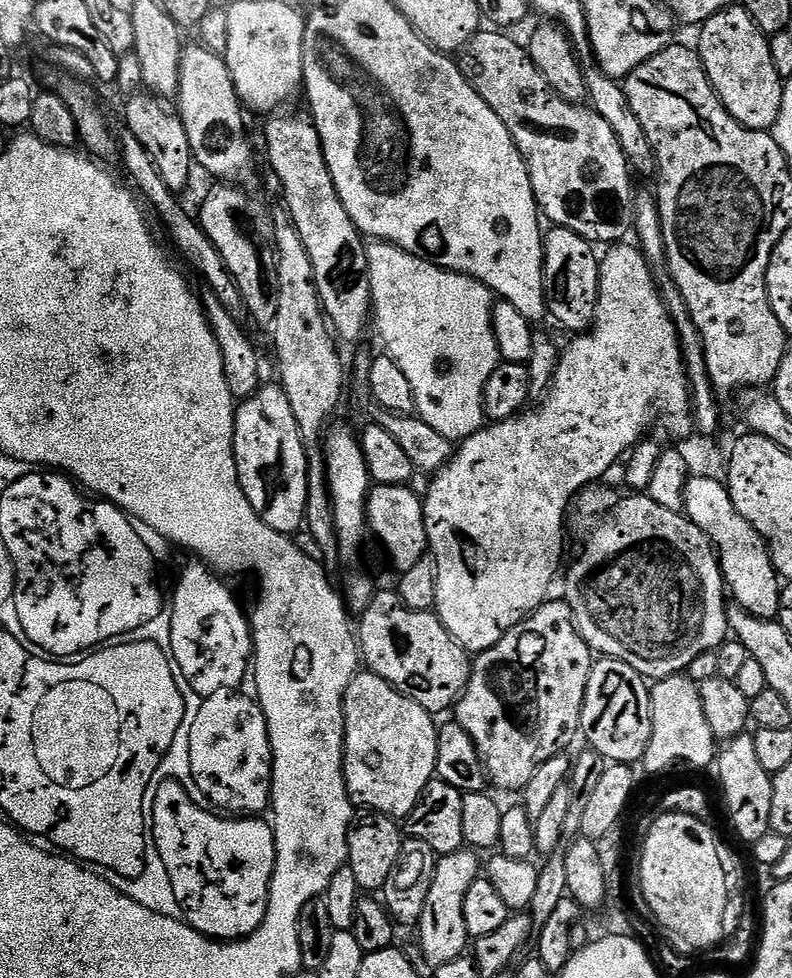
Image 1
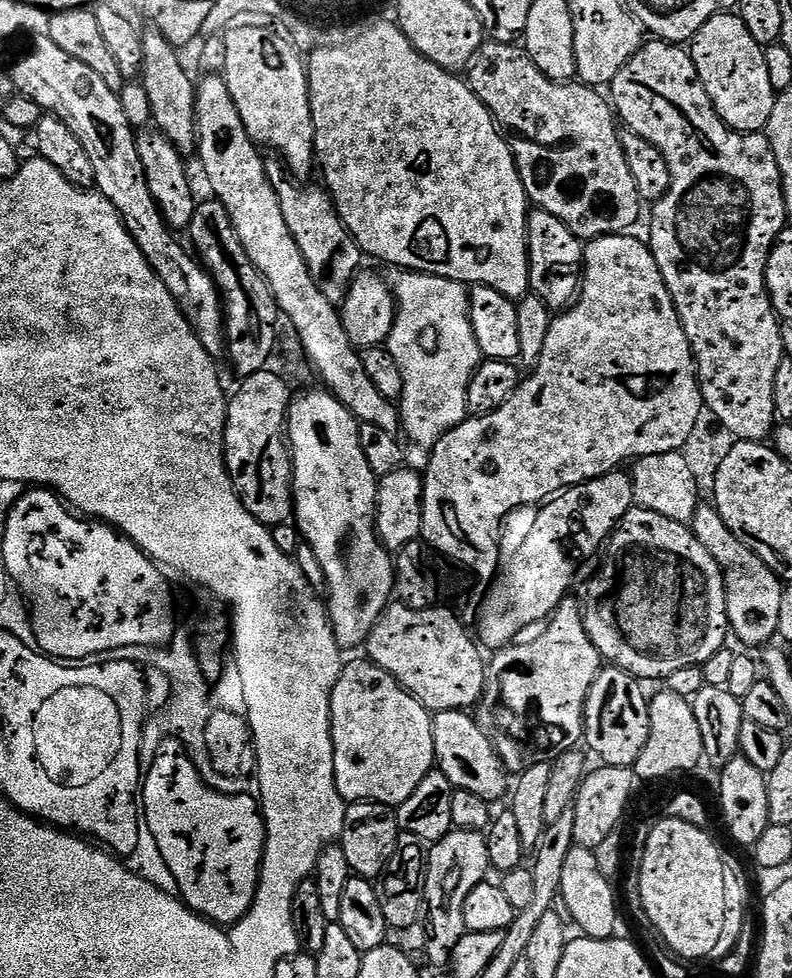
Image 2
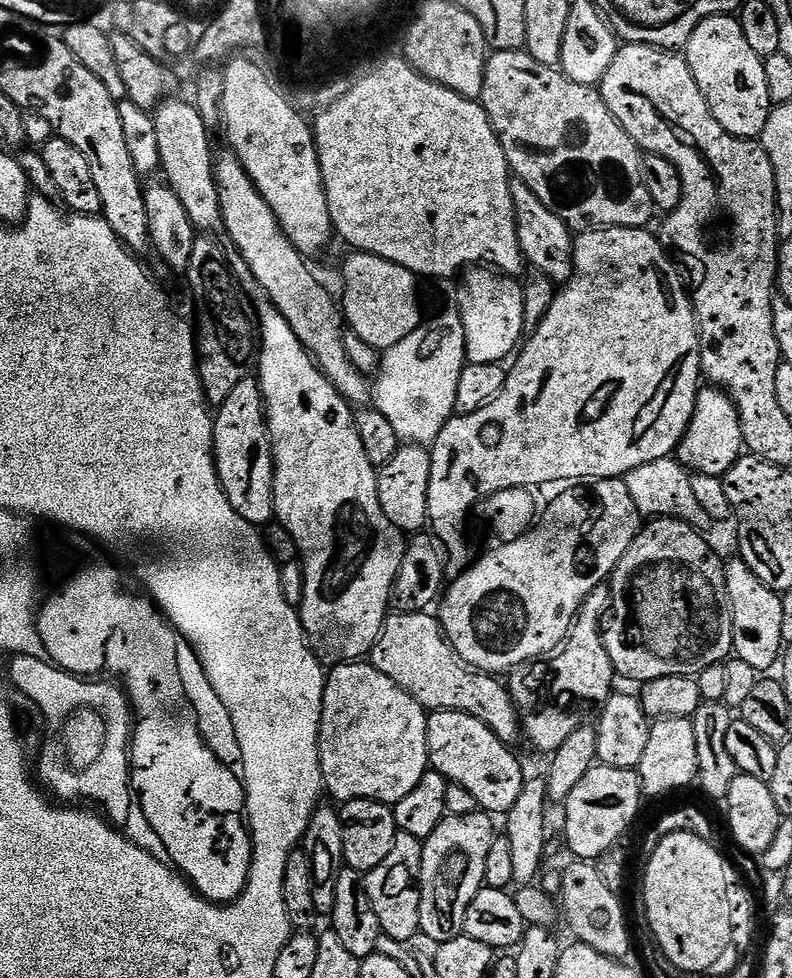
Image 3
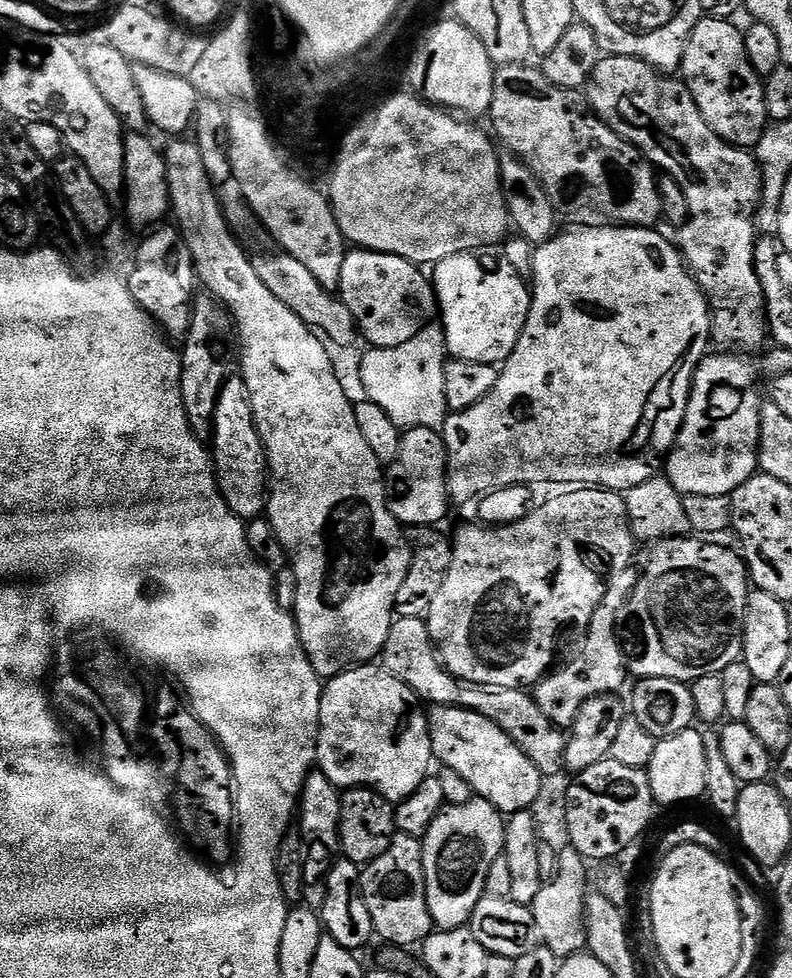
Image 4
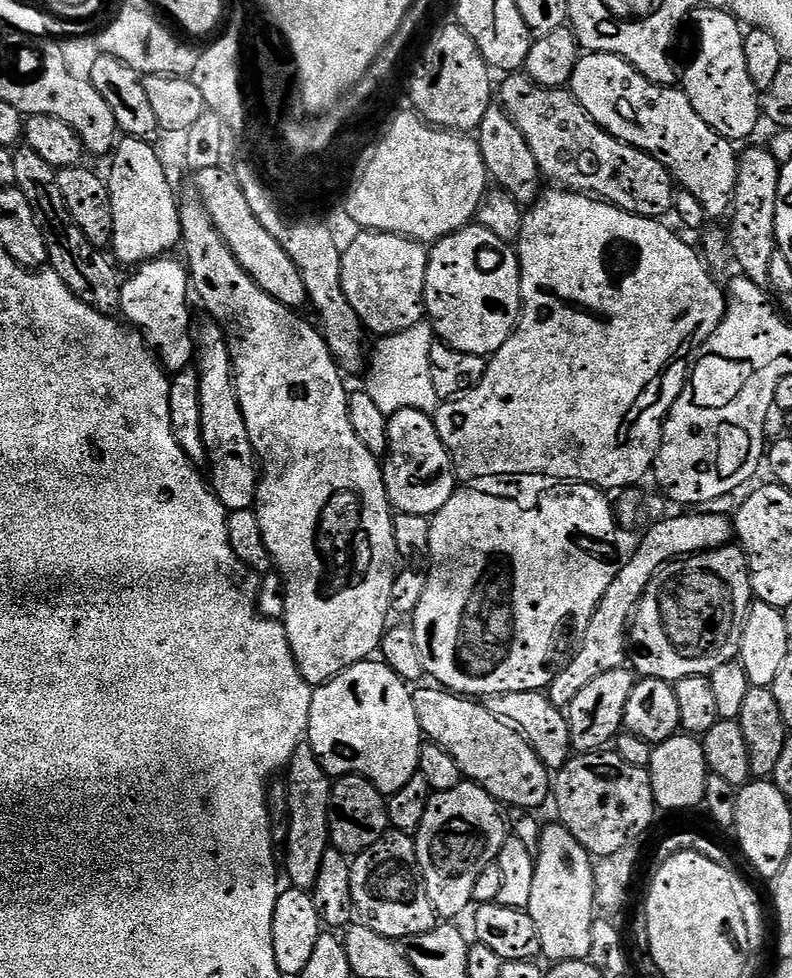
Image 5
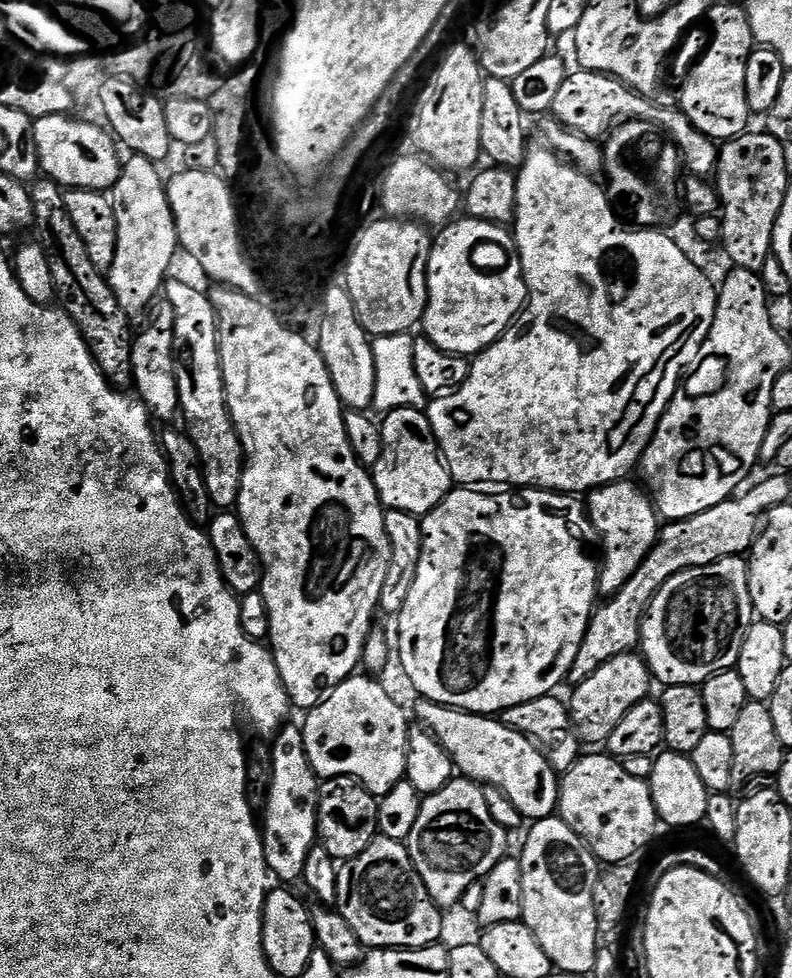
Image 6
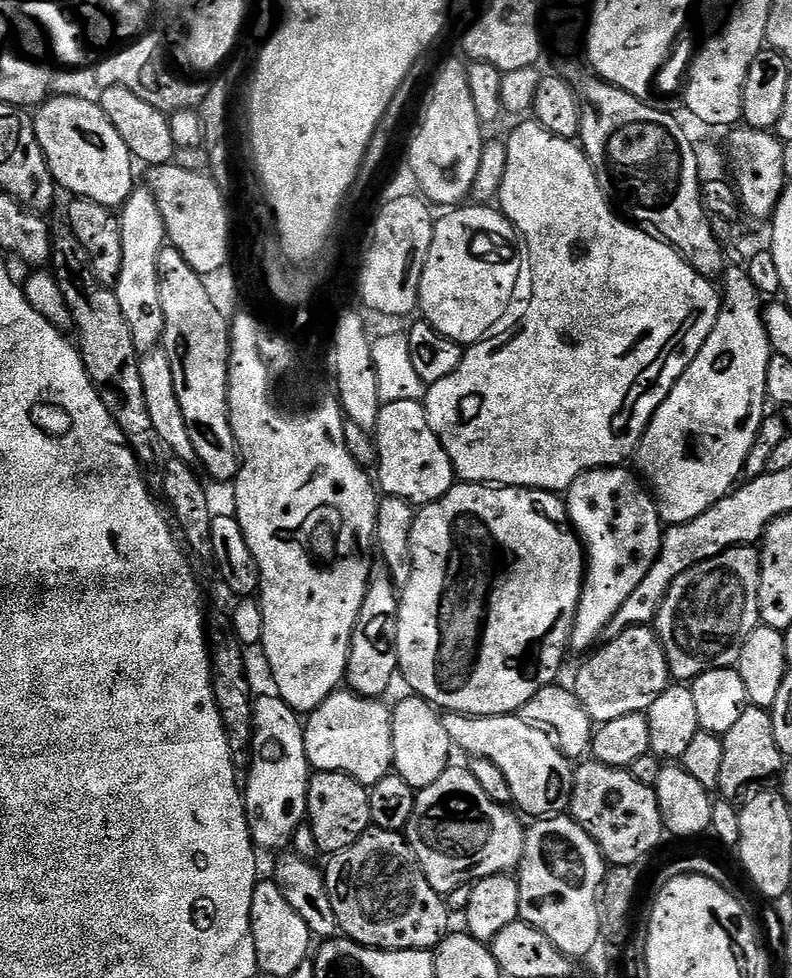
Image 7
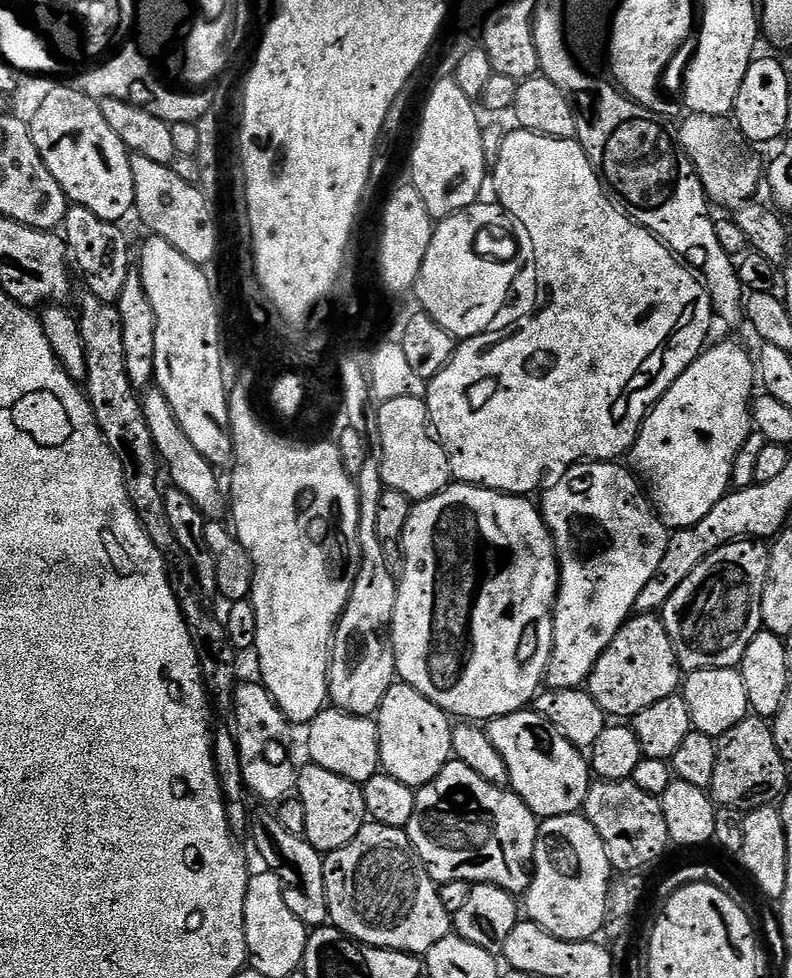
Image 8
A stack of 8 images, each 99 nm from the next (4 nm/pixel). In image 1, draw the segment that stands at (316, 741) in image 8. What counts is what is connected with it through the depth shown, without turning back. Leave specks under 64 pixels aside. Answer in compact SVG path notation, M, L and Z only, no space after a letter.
M367 670L357 671L344 695L344 781L353 805L403 821L436 776L438 724L433 713L403 696L394 686Z

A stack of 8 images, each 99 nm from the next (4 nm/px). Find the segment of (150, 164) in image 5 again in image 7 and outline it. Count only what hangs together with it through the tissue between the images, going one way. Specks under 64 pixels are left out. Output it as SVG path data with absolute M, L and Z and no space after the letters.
M146 186L133 187L126 202L118 209L120 233L122 234L122 268L116 279L114 291L118 306L130 326L130 338L134 340L137 353L151 352L163 341L164 315L160 293L159 255L166 247L162 214L158 214L158 202Z

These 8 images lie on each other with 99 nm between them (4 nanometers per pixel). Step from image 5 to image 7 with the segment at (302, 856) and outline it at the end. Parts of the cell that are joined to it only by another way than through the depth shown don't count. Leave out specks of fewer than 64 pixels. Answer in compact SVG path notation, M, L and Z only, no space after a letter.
M275 694L269 696L257 695L252 701L253 732L251 744L251 763L247 769L248 784L243 785L244 812L248 815L248 829L252 835L252 842L257 849L264 848L271 854L287 849L292 843L294 834L305 823L308 815L308 781L310 779L310 765L306 754L304 741L304 724L301 713L293 710L282 697Z

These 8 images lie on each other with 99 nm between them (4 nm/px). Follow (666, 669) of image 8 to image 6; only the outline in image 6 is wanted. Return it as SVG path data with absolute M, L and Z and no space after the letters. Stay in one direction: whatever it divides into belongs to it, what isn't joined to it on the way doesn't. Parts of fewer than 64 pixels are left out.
M635 651L623 652L618 658L610 658L590 678L575 685L571 690L570 711L572 713L572 727L576 729L576 735L585 745L603 745L614 732L614 728L622 722L622 718L630 713L634 706L649 699L648 692L654 685L654 677L643 655Z

